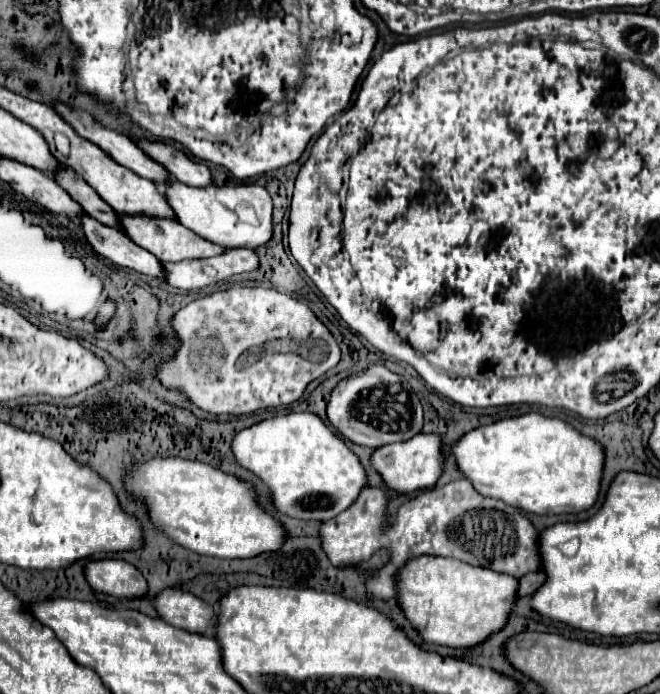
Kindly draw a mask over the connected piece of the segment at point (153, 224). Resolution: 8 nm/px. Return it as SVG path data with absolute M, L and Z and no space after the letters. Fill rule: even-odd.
M121 215L121 223L125 225L125 233L133 239L133 243L137 243L139 247L151 251L159 261L165 263L179 263L185 259L207 259L207 257L217 257L223 255L225 249L199 237L197 233L193 233L191 229L183 227L181 223L171 223L169 219L147 219L147 217L131 217L131 215Z

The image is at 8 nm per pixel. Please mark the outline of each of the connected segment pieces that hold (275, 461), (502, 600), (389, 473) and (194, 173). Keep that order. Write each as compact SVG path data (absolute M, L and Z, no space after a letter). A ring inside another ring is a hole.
M287 413L287 415L277 415L271 419L265 419L253 427L247 427L239 431L233 437L231 451L235 461L251 471L269 491L271 503L275 511L293 517L293 519L315 519L315 521L327 521L341 511L345 511L353 501L355 495L365 485L365 471L359 463L359 459L349 451L345 441L335 435L317 415L313 413Z
M419 555L415 559L409 559L395 573L395 599L407 621L415 627L415 631L425 643L447 647L473 647L481 643L487 635L499 631L505 625L507 615L515 603L515 587L517 579L511 575L473 567L469 563L461 563L459 559L445 559L433 555Z
M419 433L413 439L407 439L403 443L383 445L373 451L371 467L381 475L387 489L397 495L409 495L413 491L429 489L437 483L441 475L441 439L439 435Z
M137 141L137 145L147 155L151 155L151 159L163 163L169 169L169 173L181 183L189 187L211 187L213 185L213 177L207 165L191 161L185 153L177 151L175 147L163 145L163 143L149 143L149 141Z

